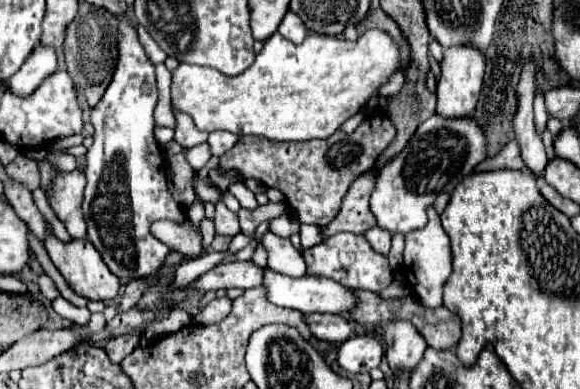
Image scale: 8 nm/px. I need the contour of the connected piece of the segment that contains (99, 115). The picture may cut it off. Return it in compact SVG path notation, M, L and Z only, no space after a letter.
M127 17L119 19L119 61L111 85L107 87L101 101L91 111L91 123L95 125L93 145L87 151L87 187L83 211L87 219L87 239L101 253L105 265L113 275L121 279L131 277L151 277L163 269L165 257L171 253L171 247L161 243L151 233L151 223L159 219L169 219L179 225L185 223L185 207L179 205L167 185L167 165L159 149L159 143L153 137L153 109L157 105L157 85L155 85L155 67L147 61L143 47L139 45L137 31Z

